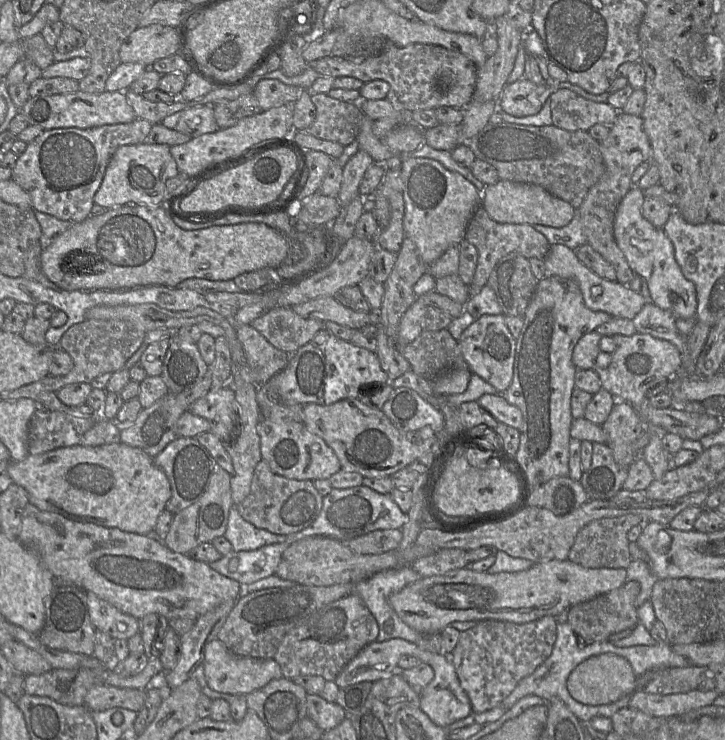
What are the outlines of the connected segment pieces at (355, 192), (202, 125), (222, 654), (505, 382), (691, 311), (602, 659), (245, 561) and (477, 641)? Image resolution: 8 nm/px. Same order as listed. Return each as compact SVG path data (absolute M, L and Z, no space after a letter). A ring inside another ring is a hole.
M358 150L345 164L342 169L342 183L338 195L340 208L346 207L359 196L359 185L366 170L373 164L371 156Z
M212 106L191 107L181 110L165 117L160 124L191 138L219 129Z
M218 638L211 640L204 648L204 673L209 687L217 692L247 695L255 690L258 690L268 684L271 680L283 677L280 665L274 658L252 658L237 656L230 652L227 647Z
M503 314L482 315L476 319L463 331L458 345L472 374L477 374L499 392L509 388L513 379L516 339L505 324Z
M633 186L621 200L615 214L613 232L631 270L645 280L651 299L658 307L670 311L676 318L694 319L697 311L697 293L687 280L674 257L672 242L662 228L656 228L641 214L645 196Z
M614 653L592 656L578 664L567 679L570 695L585 705L605 705L617 701L625 695L632 695L637 690L636 676L630 663Z
M293 537L252 551L232 551L220 560L208 563L216 572L238 581L244 588L276 573L282 553Z
M553 616L524 624L480 620L474 627L460 632L449 656L460 685L469 697L472 713L482 713L498 706L523 678L550 656L556 638L557 620Z

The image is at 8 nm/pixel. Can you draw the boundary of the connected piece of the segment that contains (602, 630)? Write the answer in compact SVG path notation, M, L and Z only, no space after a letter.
M626 581L619 588L568 609L567 623L577 637L581 637L585 643L606 642L611 635L631 629L639 623L635 608L635 600L639 591L638 582Z

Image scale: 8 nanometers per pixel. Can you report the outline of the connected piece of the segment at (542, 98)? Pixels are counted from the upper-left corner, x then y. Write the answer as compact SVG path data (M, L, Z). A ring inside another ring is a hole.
M523 77L506 84L498 101L498 108L515 117L535 115L554 90L555 81L545 81L538 85Z

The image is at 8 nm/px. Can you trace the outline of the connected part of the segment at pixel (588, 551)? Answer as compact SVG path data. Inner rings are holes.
M627 514L619 517L601 518L589 522L577 534L568 560L585 568L623 568L631 563L627 534L631 528L642 523L638 515Z

